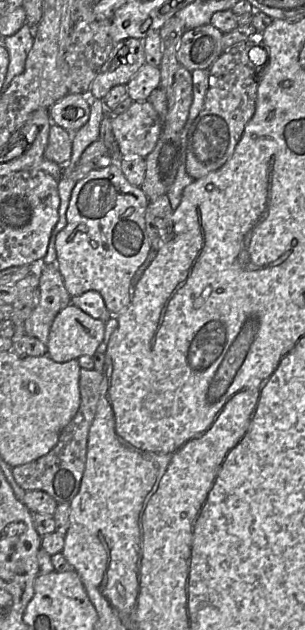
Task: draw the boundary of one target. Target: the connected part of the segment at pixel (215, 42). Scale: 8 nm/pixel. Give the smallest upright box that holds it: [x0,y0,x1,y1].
[177,24,224,72]

